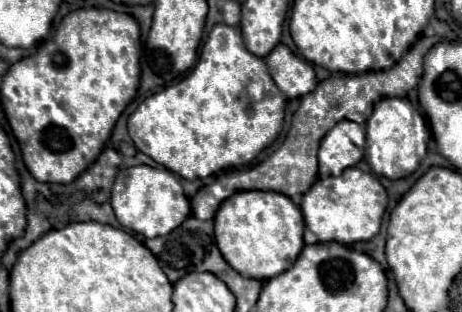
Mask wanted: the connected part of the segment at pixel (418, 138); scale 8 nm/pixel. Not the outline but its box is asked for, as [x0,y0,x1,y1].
[364,97,428,179]

